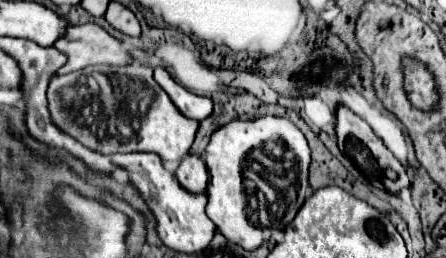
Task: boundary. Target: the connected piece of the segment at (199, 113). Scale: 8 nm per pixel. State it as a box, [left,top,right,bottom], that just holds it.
[155,68,213,122]

